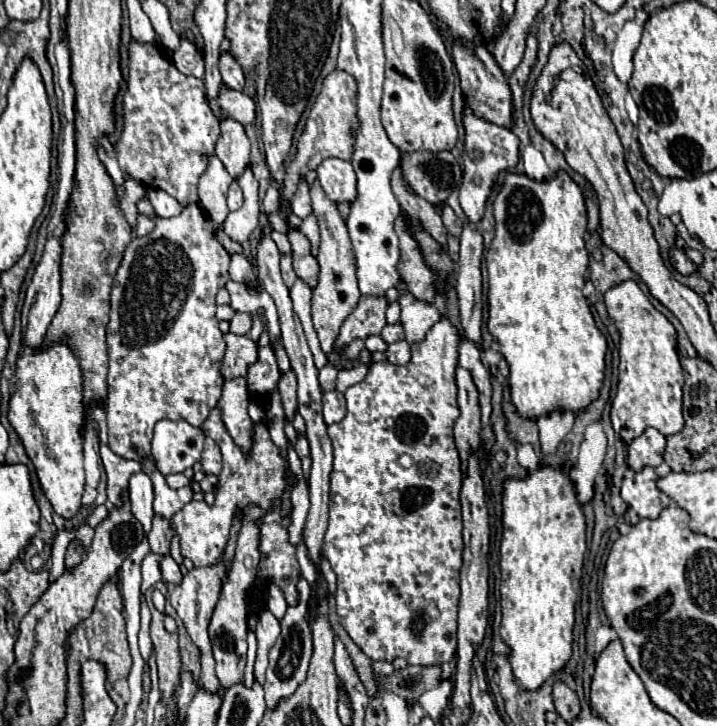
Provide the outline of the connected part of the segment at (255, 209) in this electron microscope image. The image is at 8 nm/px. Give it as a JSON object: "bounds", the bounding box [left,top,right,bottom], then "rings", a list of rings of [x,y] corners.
{"bounds":[222,167,260,243],"rings":[[[246,167],[244,173],[238,177],[238,185],[244,193],[242,207],[238,211],[228,213],[226,221],[222,223],[222,229],[232,241],[244,243],[250,237],[250,233],[258,227],[258,215],[260,215],[258,181],[254,179],[250,167]]]}

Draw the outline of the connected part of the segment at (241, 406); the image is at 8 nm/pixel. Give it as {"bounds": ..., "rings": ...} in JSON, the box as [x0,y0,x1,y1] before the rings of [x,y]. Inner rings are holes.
{"bounds":[218,377,250,447],"rings":[[[244,377],[224,381],[224,393],[218,403],[222,407],[222,419],[226,423],[228,433],[236,443],[242,443],[242,447],[250,447],[250,423],[248,417],[248,383]]]}

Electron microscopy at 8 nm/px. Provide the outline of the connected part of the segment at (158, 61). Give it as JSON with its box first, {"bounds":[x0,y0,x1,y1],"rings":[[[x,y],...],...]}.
{"bounds":[112,39,218,205],"rings":[[[130,39],[130,45],[128,45],[128,81],[126,81],[126,93],[122,97],[122,133],[118,137],[118,141],[112,145],[112,151],[118,159],[118,165],[120,169],[134,181],[138,181],[140,185],[144,185],[146,189],[162,189],[166,191],[170,197],[174,197],[180,205],[190,205],[190,203],[196,203],[198,201],[198,179],[200,175],[206,171],[208,167],[208,161],[210,157],[214,155],[214,145],[216,145],[216,139],[218,139],[218,119],[214,117],[210,105],[208,105],[208,99],[206,99],[206,89],[204,89],[204,81],[202,79],[196,79],[196,77],[190,77],[190,75],[184,75],[176,69],[176,65],[170,61],[170,55],[166,53],[166,49],[160,45],[160,43],[140,43],[140,41],[134,41]]]}

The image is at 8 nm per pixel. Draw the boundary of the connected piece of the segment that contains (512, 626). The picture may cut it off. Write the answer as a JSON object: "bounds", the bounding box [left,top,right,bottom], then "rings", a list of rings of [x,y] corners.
{"bounds":[500,467,586,691],"rings":[[[540,467],[526,479],[504,481],[504,535],[500,545],[500,637],[510,647],[508,661],[524,691],[536,691],[572,655],[574,607],[586,551],[586,523],[574,485],[562,469]]]}

